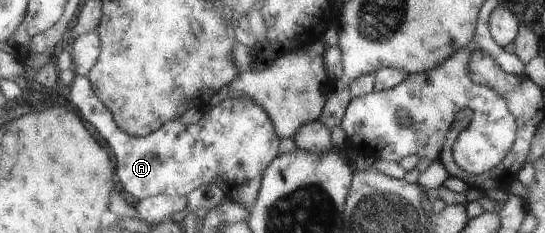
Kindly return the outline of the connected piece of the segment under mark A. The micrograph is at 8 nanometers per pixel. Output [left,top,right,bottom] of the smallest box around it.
[66,75,280,209]

